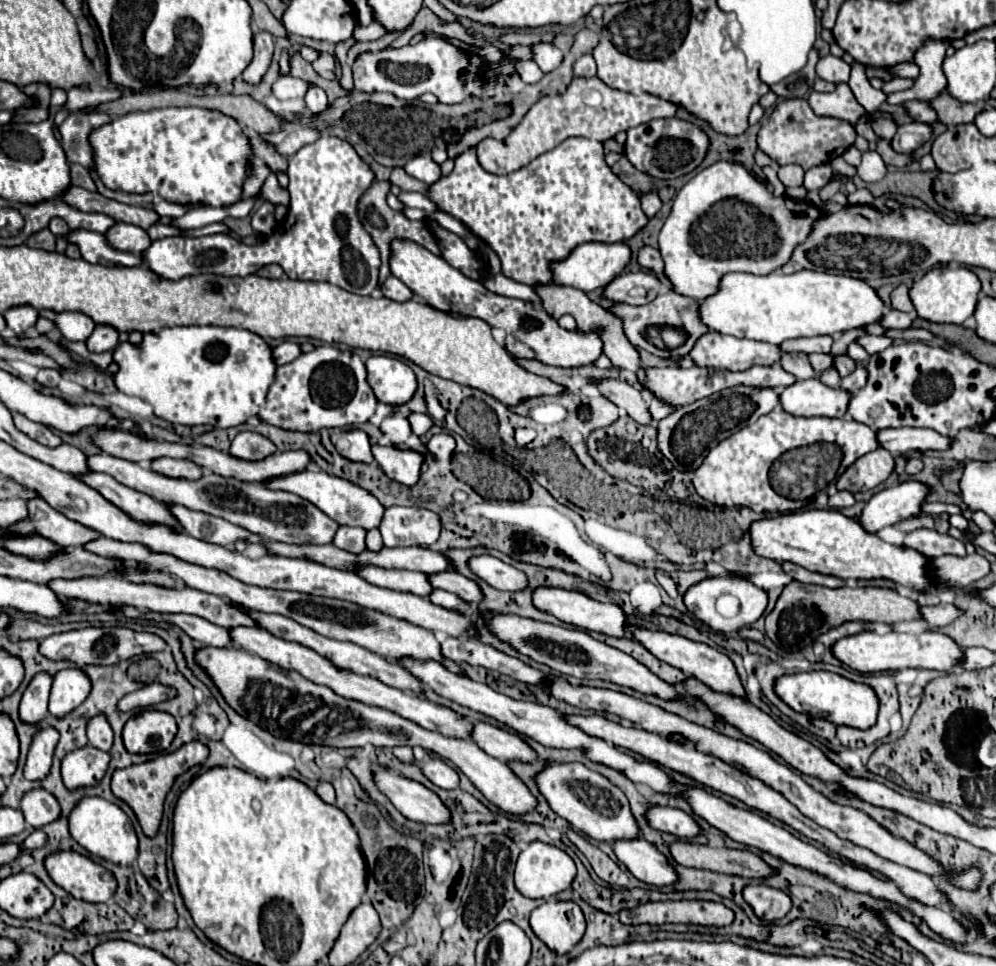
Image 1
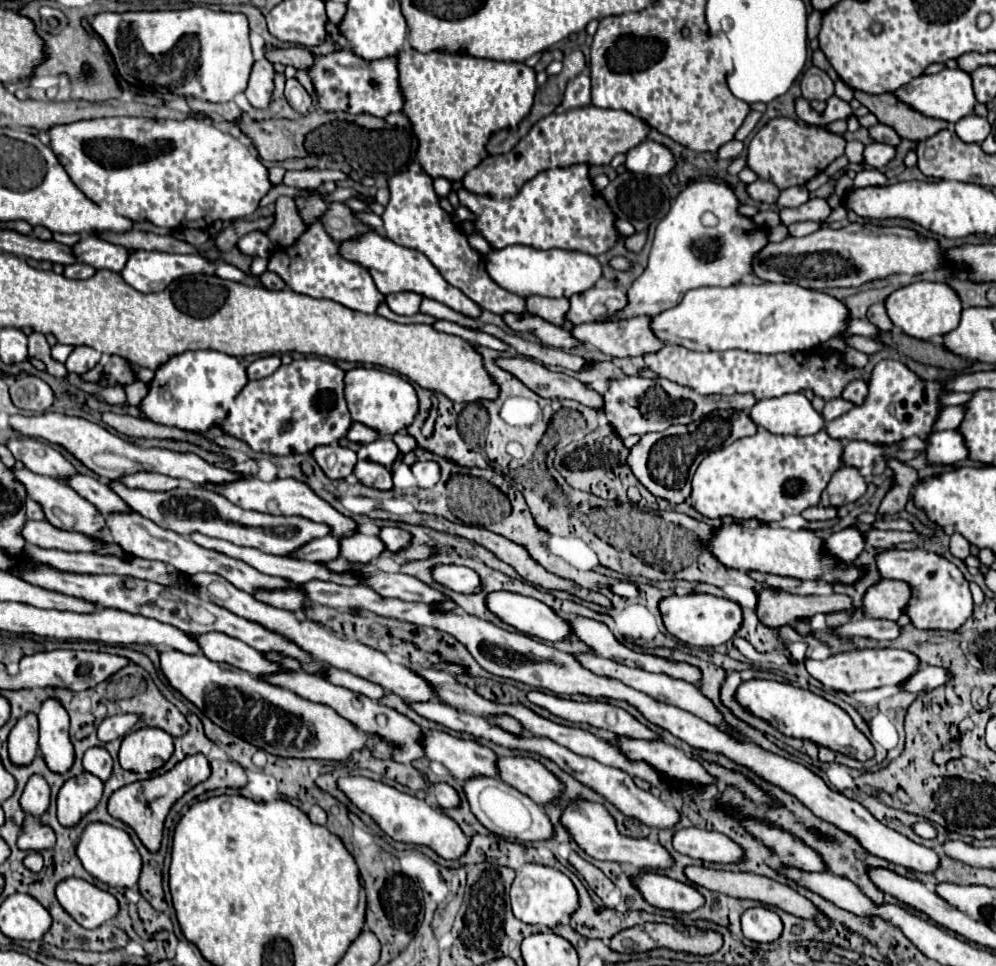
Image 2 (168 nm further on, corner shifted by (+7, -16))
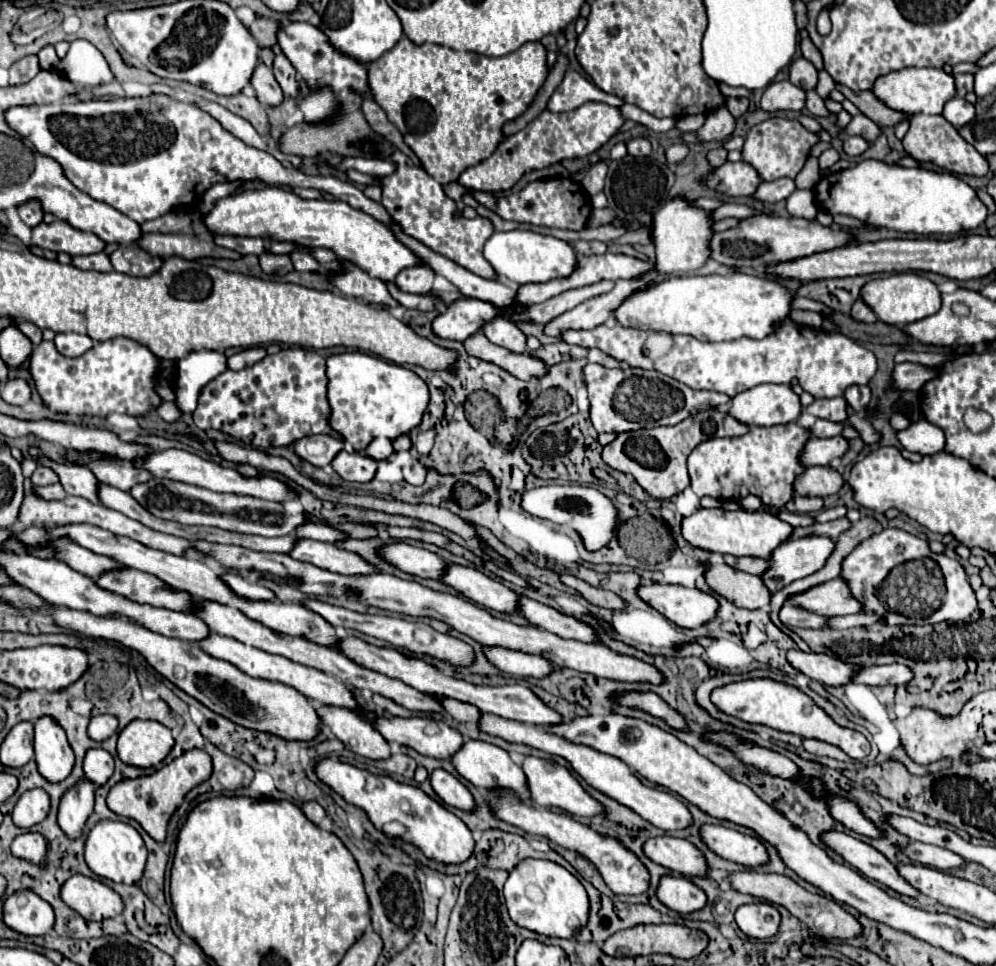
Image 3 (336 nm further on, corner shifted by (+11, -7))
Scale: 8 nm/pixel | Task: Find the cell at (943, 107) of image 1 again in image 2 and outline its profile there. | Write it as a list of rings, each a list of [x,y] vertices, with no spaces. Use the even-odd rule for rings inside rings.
[[[855,92],[855,98],[871,114],[875,114],[881,124],[891,126],[899,134],[899,138],[905,138],[911,142],[927,140],[927,136],[933,136],[935,132],[939,132],[947,126],[947,122],[943,122],[943,120],[925,118],[923,114],[915,112],[907,104],[899,102],[893,94],[871,96],[865,92]]]

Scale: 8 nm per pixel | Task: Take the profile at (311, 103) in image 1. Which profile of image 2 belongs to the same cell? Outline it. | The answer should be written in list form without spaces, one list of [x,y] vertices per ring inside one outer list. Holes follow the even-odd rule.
[[[287,78],[287,82],[285,82],[285,98],[291,104],[291,108],[297,110],[299,114],[305,114],[309,110],[311,102],[313,102],[309,92],[295,78]]]

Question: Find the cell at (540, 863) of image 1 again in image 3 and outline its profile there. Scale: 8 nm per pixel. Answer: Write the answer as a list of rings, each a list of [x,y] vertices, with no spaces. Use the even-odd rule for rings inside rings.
[[[525,859],[509,873],[505,905],[519,927],[551,937],[573,937],[587,923],[589,915],[589,897],[579,879],[565,867],[541,859]]]

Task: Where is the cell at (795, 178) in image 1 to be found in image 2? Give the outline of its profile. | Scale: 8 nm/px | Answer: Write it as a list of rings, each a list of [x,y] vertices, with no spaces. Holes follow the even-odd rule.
[[[757,178],[755,182],[747,184],[747,194],[755,200],[755,202],[763,202],[763,204],[775,204],[777,196],[779,196],[779,188],[775,188],[775,184]]]

